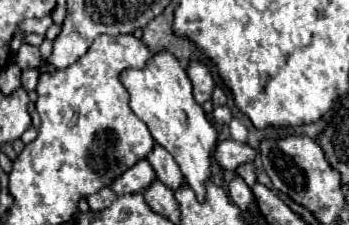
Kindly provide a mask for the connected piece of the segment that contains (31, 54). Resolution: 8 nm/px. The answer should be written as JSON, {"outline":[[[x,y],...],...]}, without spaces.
{"outline":[[[22,41],[22,47],[18,51],[16,59],[20,69],[30,69],[30,67],[40,67],[40,47],[34,47],[26,41]]]}

